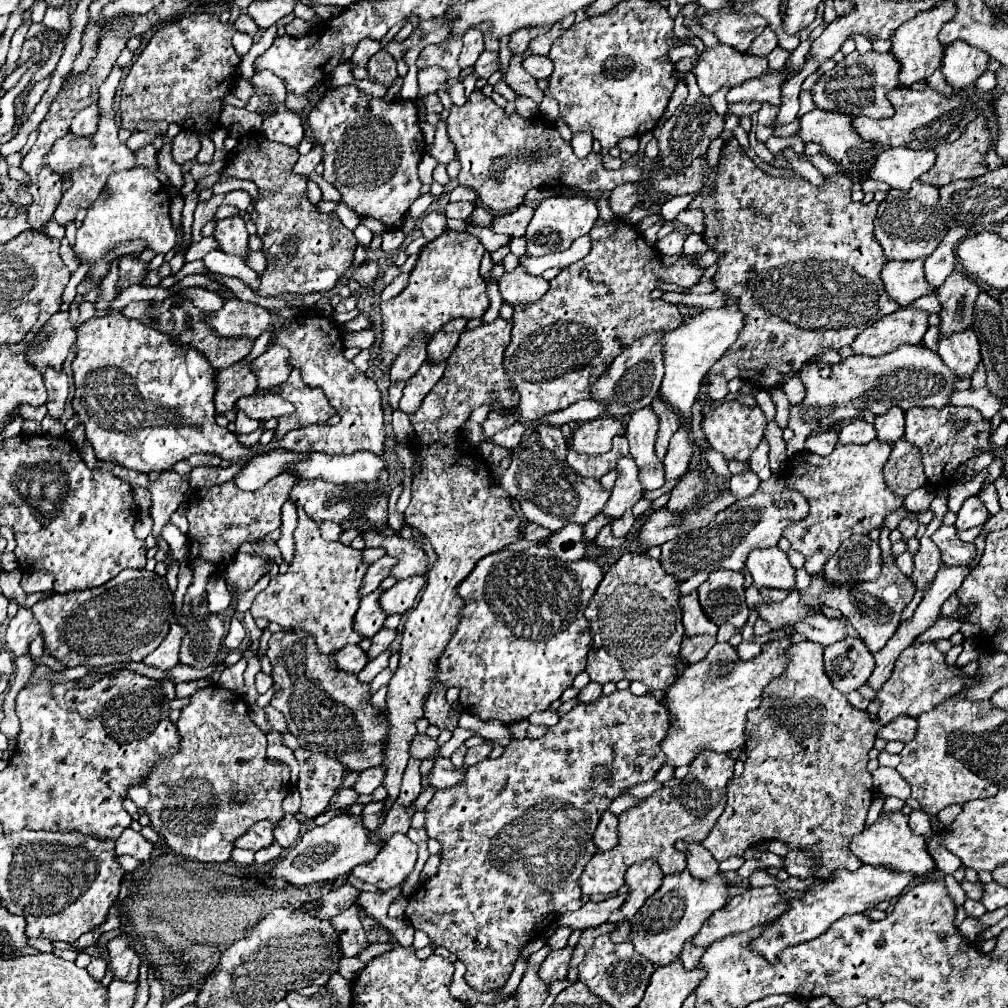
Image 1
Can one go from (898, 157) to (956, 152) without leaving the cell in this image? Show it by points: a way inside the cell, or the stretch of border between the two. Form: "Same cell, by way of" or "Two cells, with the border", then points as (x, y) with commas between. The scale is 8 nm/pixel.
Two cells, with the border (919, 179), (924, 172), (927, 172), (934, 166), (936, 155), (933, 150)

